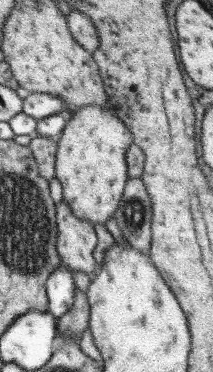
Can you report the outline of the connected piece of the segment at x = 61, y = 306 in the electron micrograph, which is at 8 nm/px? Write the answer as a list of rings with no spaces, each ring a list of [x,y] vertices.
[[[64,265],[56,269],[47,281],[49,312],[61,318],[74,305],[76,290],[72,272]]]

